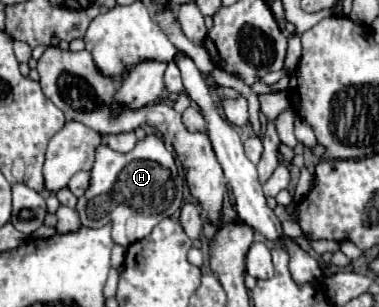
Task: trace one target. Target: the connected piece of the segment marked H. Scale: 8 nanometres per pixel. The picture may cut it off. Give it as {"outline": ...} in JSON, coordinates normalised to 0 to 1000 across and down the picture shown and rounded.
{"outline":[[[388,440],[377,459],[361,459],[356,485],[351,485],[351,492],[340,492],[340,498],[309,498],[309,492],[288,485],[282,472],[266,472],[266,485],[256,485],[256,518],[251,518],[251,537],[245,537],[245,550],[240,550],[235,609],[230,609],[224,635],[214,635],[214,642],[203,648],[203,694],[208,694],[214,733],[219,733],[219,739],[235,739],[235,746],[240,746],[240,739],[245,739],[245,746],[256,746],[256,739],[272,739],[272,733],[293,726],[293,733],[298,733],[298,785],[303,785],[309,798],[319,798],[319,805],[340,805],[346,792],[372,785],[377,772],[388,772],[388,765],[398,759],[398,746],[404,746],[414,726],[425,726],[435,707],[456,707],[456,700],[472,687],[478,655],[483,655],[483,583],[472,577],[472,557],[467,557],[467,537],[462,537],[456,505],[441,492],[435,466],[430,466],[414,440]]]}

